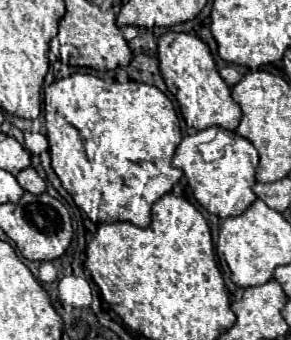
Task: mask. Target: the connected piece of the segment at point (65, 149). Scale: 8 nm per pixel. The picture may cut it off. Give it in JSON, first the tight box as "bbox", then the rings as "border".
{"bbox":[44,73,182,227],"border":[[[74,73],[44,89],[44,118],[52,169],[92,223],[128,221],[136,227],[148,227],[154,201],[170,193],[182,177],[182,171],[170,163],[182,141],[172,101],[154,85],[136,81],[106,83],[94,75]]]}

